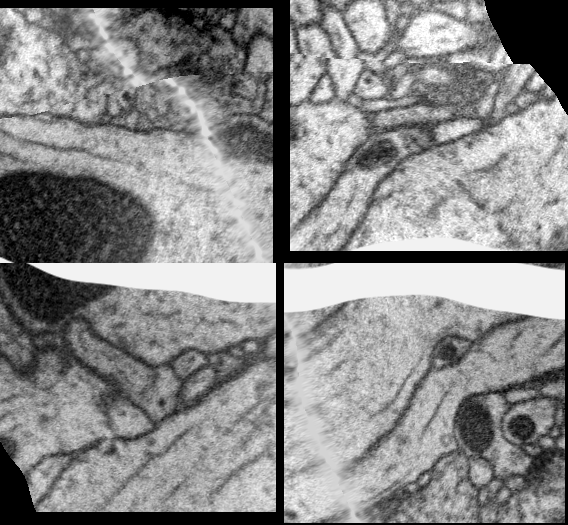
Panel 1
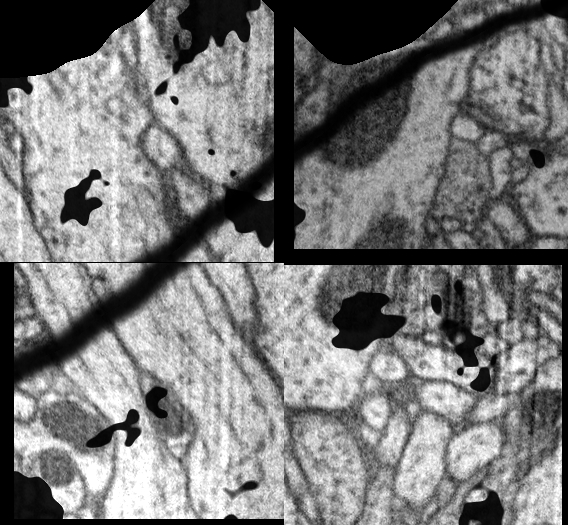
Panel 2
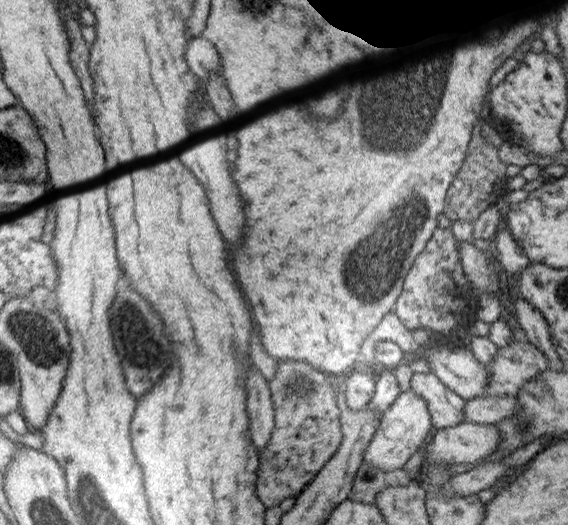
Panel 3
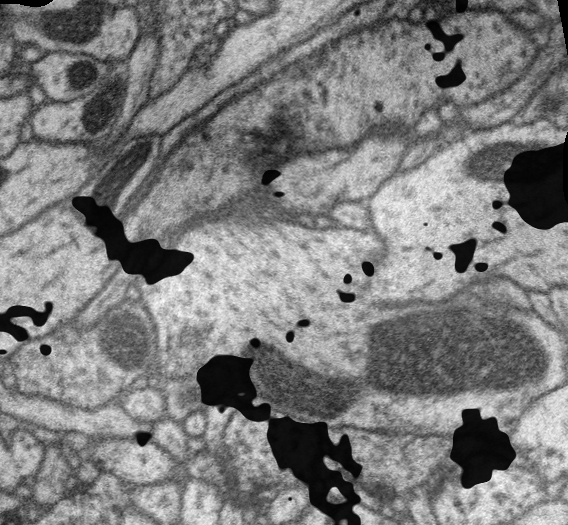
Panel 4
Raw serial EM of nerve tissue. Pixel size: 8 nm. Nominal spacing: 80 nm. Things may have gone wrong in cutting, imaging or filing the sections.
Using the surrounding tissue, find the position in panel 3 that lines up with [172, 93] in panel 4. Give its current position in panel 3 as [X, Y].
[78, 266]

